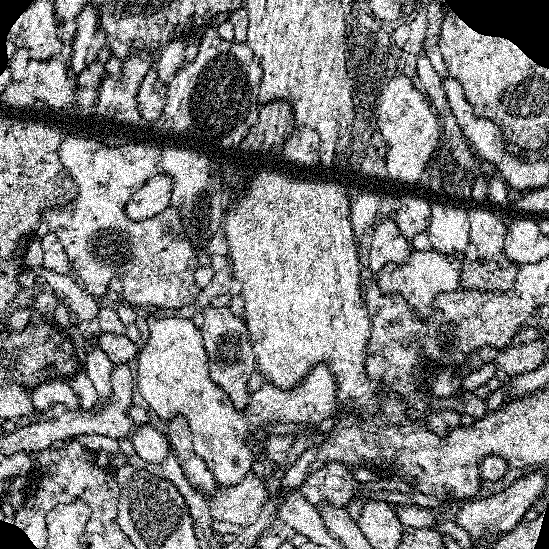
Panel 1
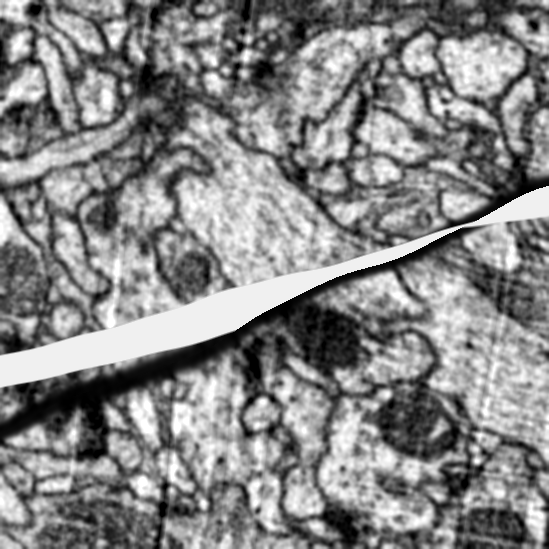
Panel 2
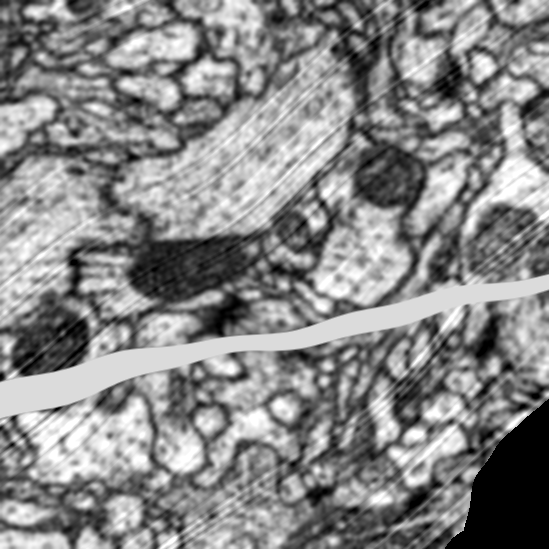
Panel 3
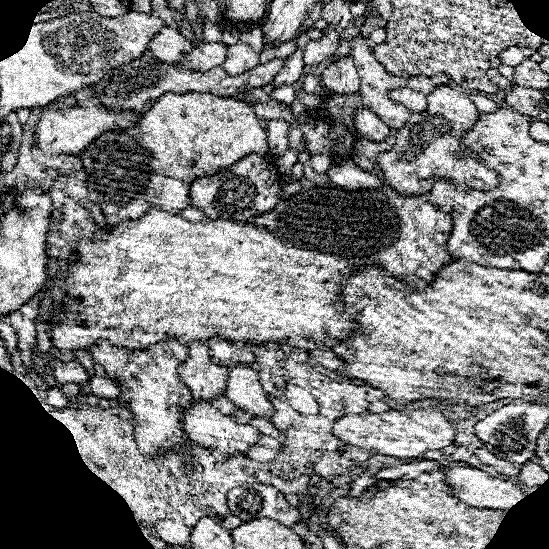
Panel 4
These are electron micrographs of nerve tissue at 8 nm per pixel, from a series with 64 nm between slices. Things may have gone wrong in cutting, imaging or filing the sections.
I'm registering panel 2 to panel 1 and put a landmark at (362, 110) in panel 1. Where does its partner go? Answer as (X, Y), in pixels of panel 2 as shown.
(472, 276)

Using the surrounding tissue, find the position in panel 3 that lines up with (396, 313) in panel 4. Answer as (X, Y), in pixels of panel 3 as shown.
(96, 221)

